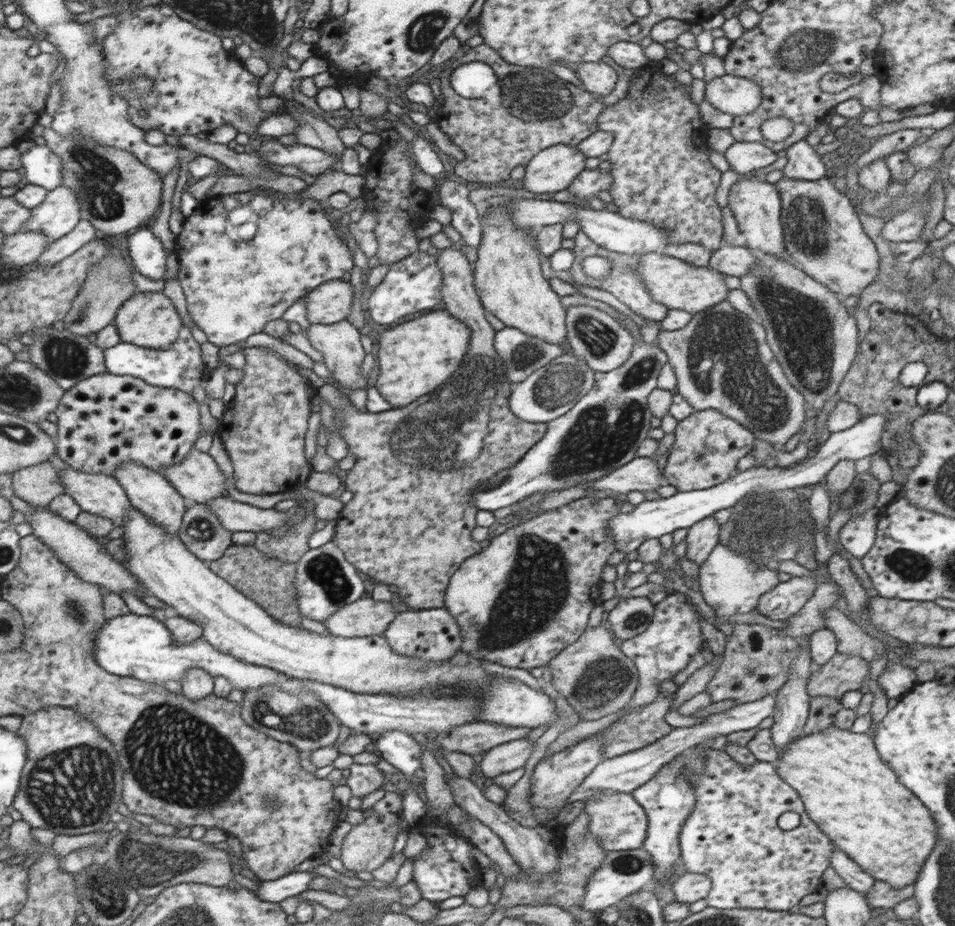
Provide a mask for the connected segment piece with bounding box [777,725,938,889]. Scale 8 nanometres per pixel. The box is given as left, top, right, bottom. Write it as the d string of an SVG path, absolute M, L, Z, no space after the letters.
M832 725L828 730L790 741L779 759L778 776L796 790L808 816L837 848L874 880L884 881L896 889L916 882L920 869L938 842L936 822L922 802L898 782L898 775L880 759L868 733L854 733Z

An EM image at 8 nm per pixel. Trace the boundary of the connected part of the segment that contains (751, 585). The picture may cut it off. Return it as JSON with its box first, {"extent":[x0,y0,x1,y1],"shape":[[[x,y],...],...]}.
{"extent":[699,542,780,621],"shape":[[[721,542],[714,546],[710,556],[702,562],[699,572],[700,591],[706,603],[716,611],[719,621],[727,621],[735,614],[742,616],[752,612],[757,608],[760,596],[780,584],[778,571],[756,564]]]}

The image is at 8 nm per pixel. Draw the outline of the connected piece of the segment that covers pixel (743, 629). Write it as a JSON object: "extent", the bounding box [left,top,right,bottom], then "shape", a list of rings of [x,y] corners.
{"extent":[706,624,799,703],"shape":[[[743,624],[733,628],[733,636],[725,648],[724,661],[706,686],[712,702],[736,700],[740,703],[756,701],[777,692],[786,683],[790,667],[799,654],[798,640],[782,637],[779,630],[764,624]]]}

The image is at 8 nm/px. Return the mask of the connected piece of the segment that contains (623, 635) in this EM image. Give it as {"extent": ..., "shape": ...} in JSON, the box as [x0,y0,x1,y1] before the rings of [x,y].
{"extent":[608,597,655,641],"shape":[[[631,597],[622,600],[610,610],[608,621],[614,636],[622,641],[638,637],[652,623],[655,605],[648,597]]]}

